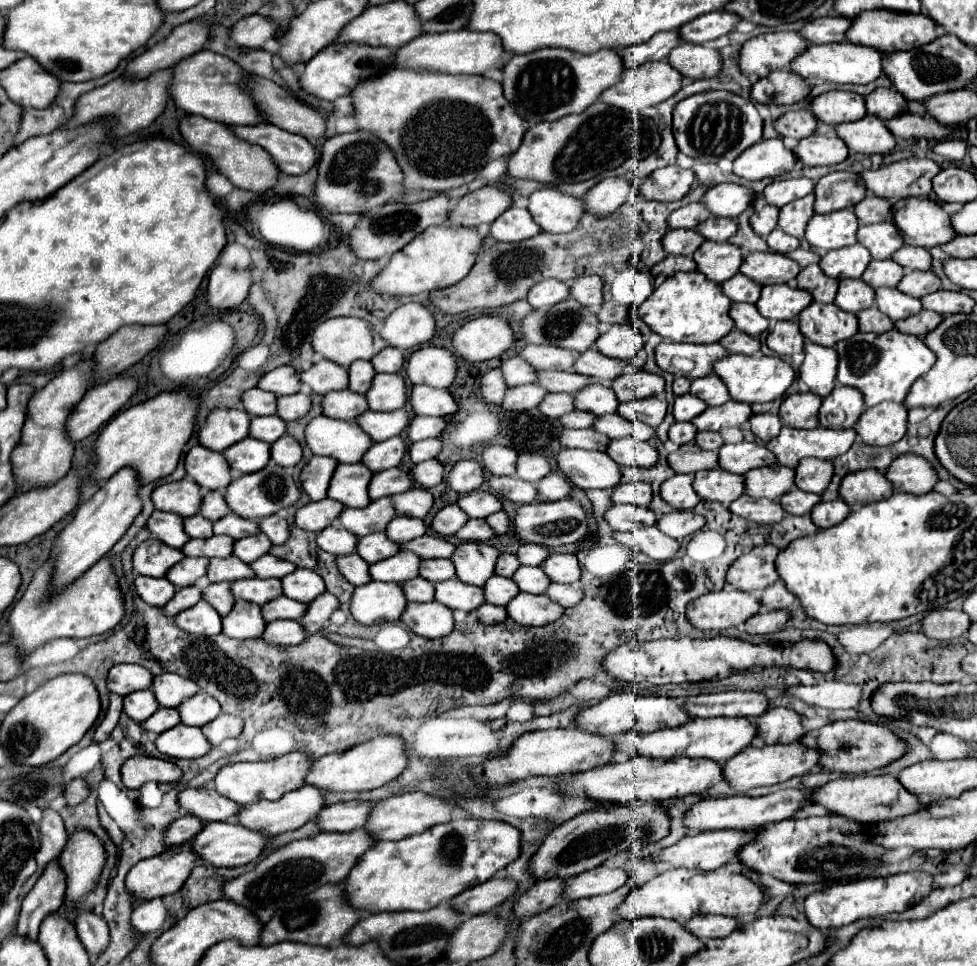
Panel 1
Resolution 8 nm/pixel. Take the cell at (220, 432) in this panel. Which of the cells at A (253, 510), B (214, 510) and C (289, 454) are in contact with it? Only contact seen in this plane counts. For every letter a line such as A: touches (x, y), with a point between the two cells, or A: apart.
A: apart
B: apart
C: apart

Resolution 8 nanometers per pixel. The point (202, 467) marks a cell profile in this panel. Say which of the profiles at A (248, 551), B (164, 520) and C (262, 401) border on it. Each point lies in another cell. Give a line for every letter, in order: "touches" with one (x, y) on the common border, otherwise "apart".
A: apart
B: apart
C: apart

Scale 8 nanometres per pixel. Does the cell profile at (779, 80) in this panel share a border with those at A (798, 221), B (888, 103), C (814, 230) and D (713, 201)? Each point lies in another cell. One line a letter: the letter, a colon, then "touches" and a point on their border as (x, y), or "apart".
A: apart
B: apart
C: apart
D: apart

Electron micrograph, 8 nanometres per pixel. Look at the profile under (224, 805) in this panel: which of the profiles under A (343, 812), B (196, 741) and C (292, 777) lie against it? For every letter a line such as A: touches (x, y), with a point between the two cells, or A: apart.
A: apart
B: apart
C: touches (227, 797)

